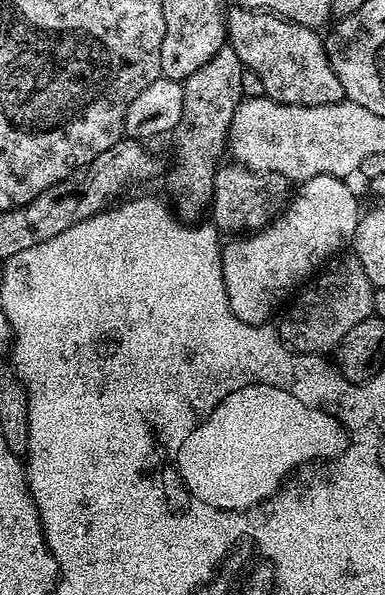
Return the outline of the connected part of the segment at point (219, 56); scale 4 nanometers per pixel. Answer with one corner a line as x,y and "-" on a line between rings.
226,44
219,48
219,52
215,52
215,56
211,56
211,60
207,60
207,64
203,64
203,68
199,68
199,72
191,72
191,76
183,83
183,116
179,116
179,124
175,124
171,135
173,146
177,149
177,163
170,170
168,167
163,178
166,188
177,197
175,210
182,219
200,219
197,217
200,216
201,209
204,206
206,209
213,201
213,181
218,172
217,165
222,161
221,153
226,153
231,120
243,100
241,85
245,70
239,56
235,56
235,52

